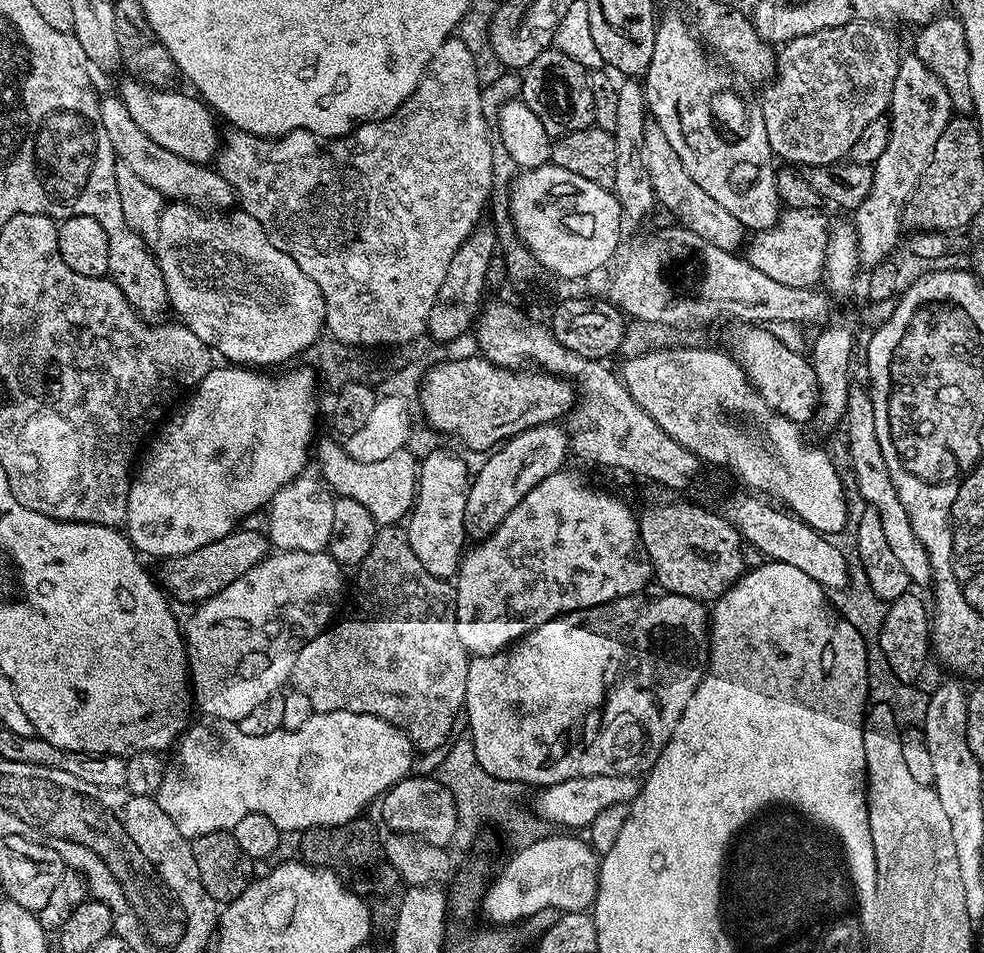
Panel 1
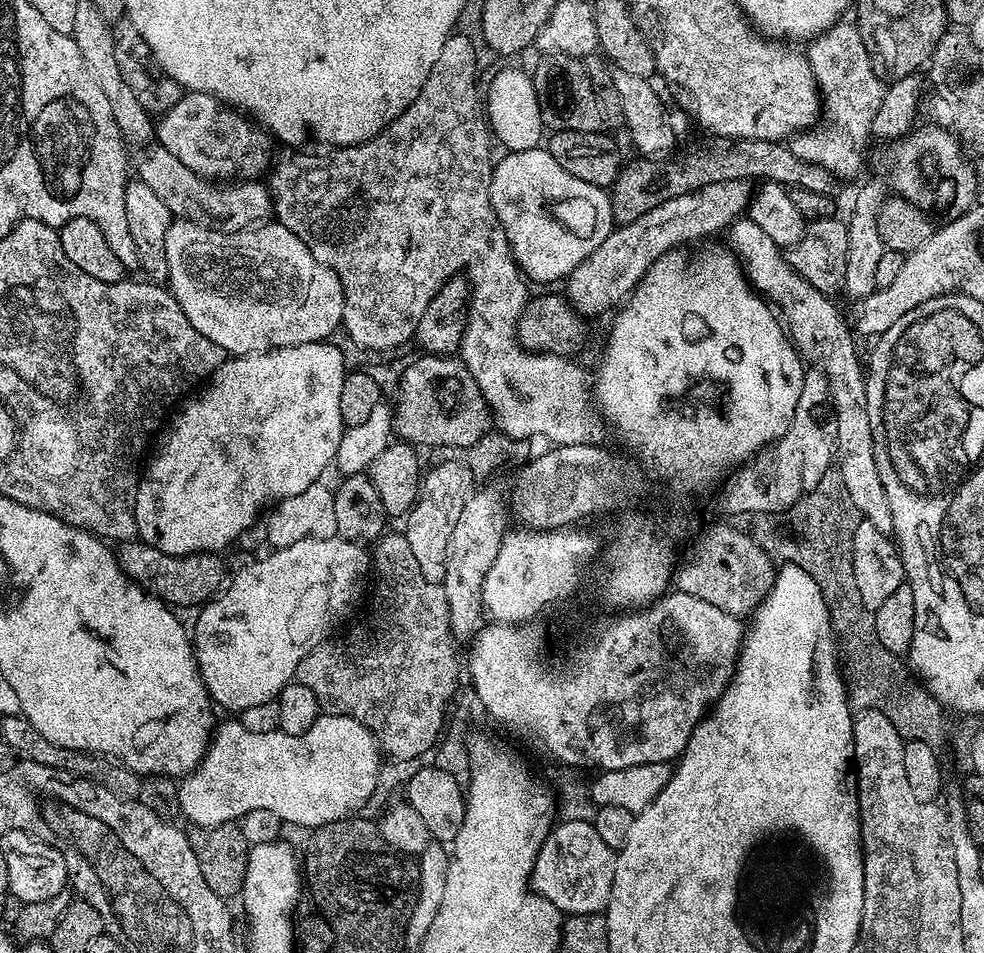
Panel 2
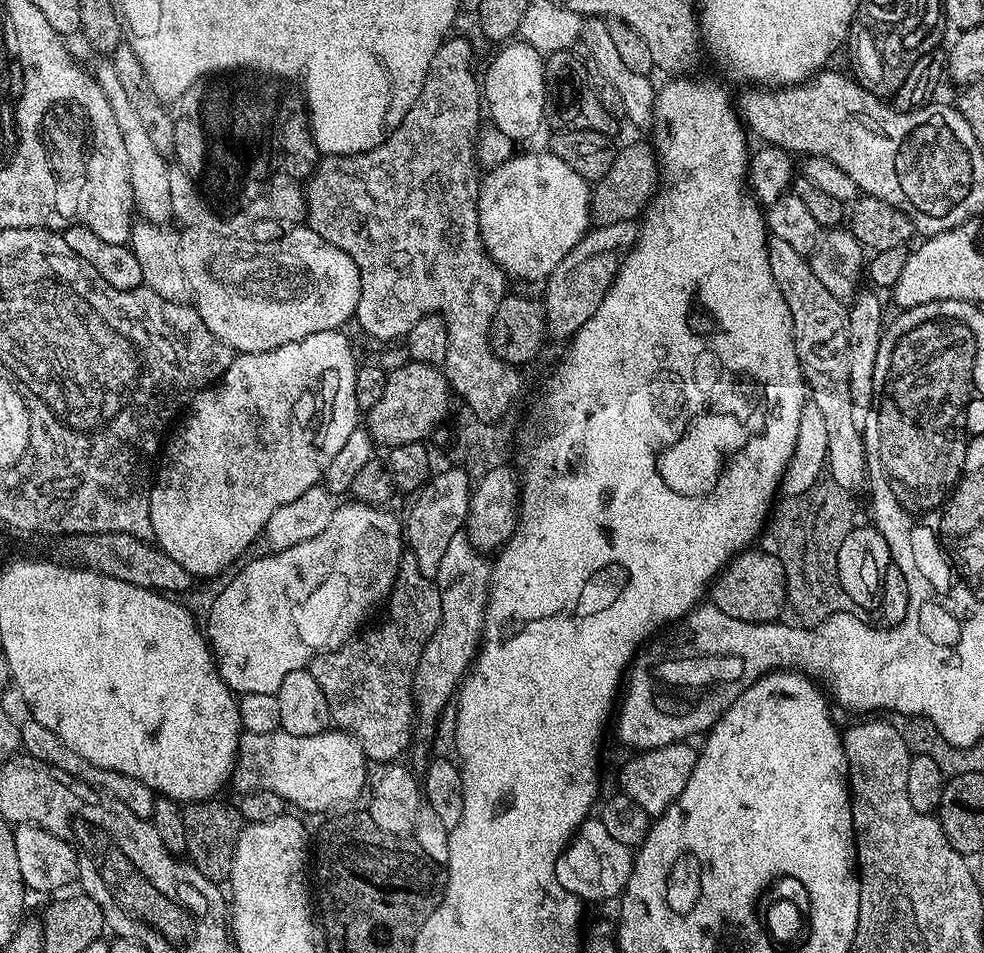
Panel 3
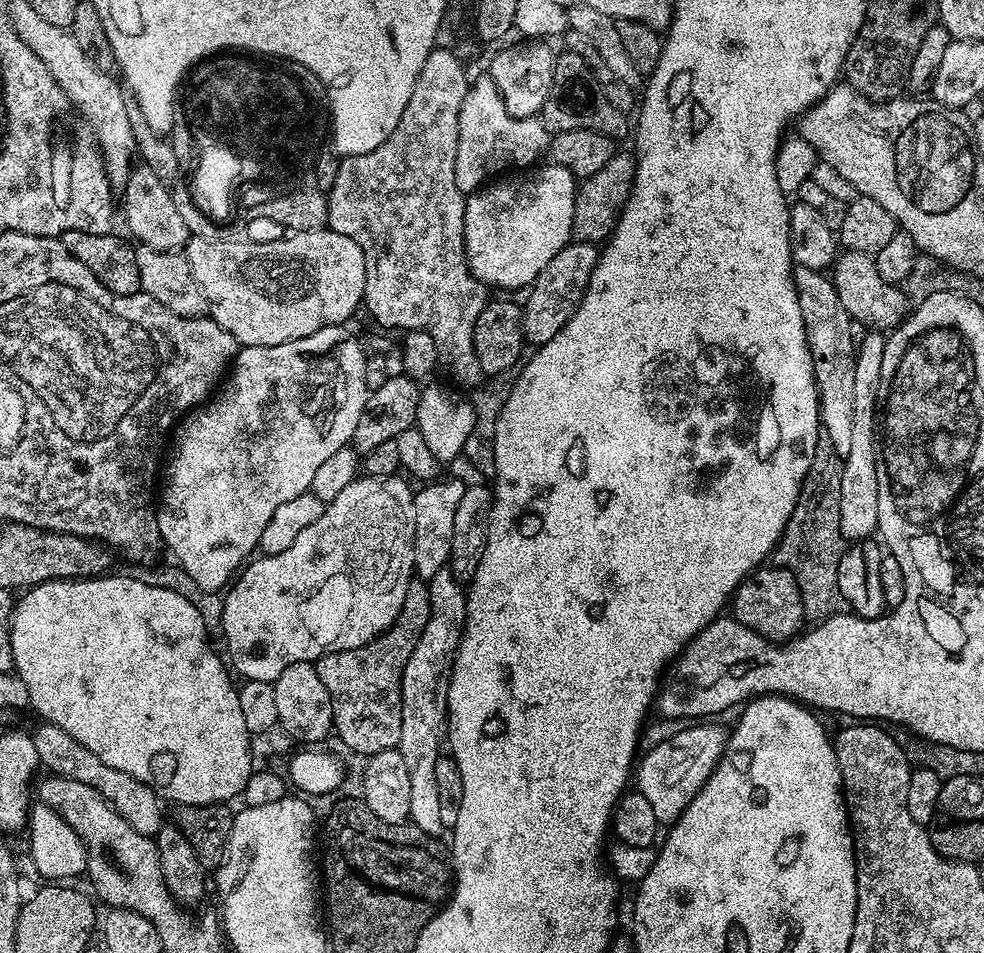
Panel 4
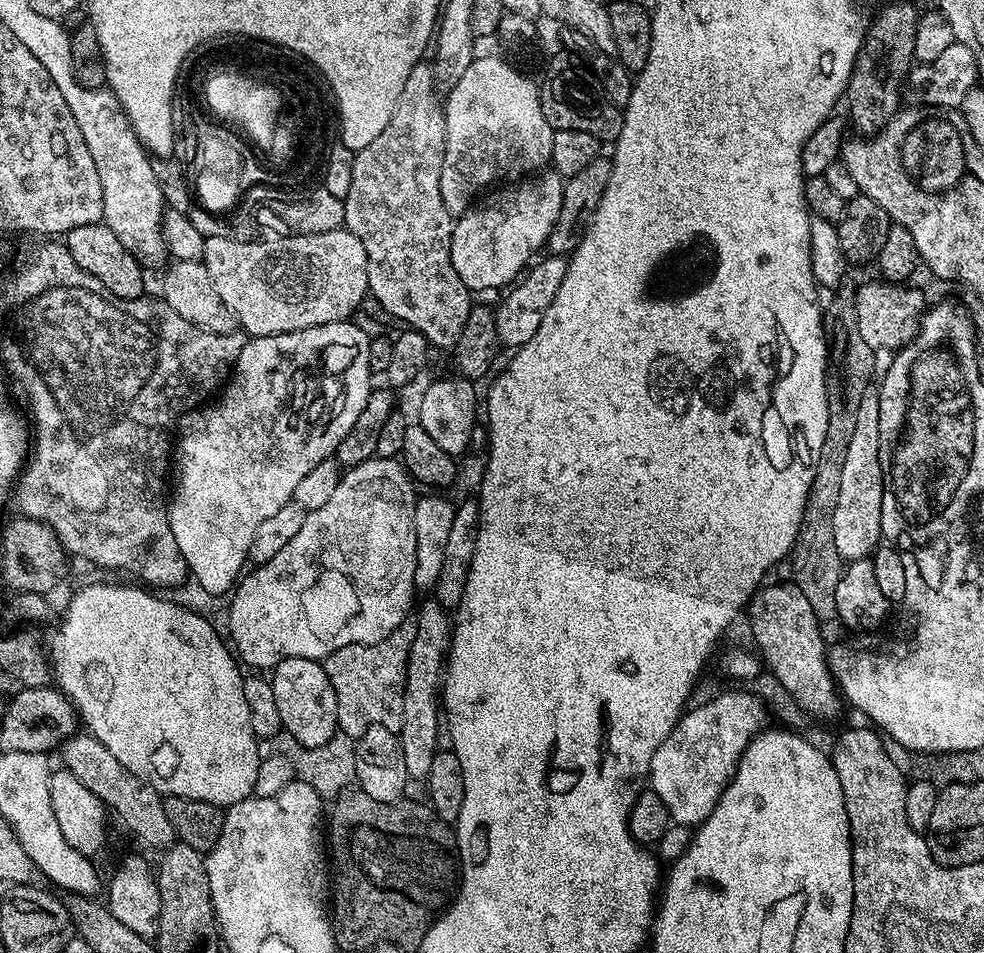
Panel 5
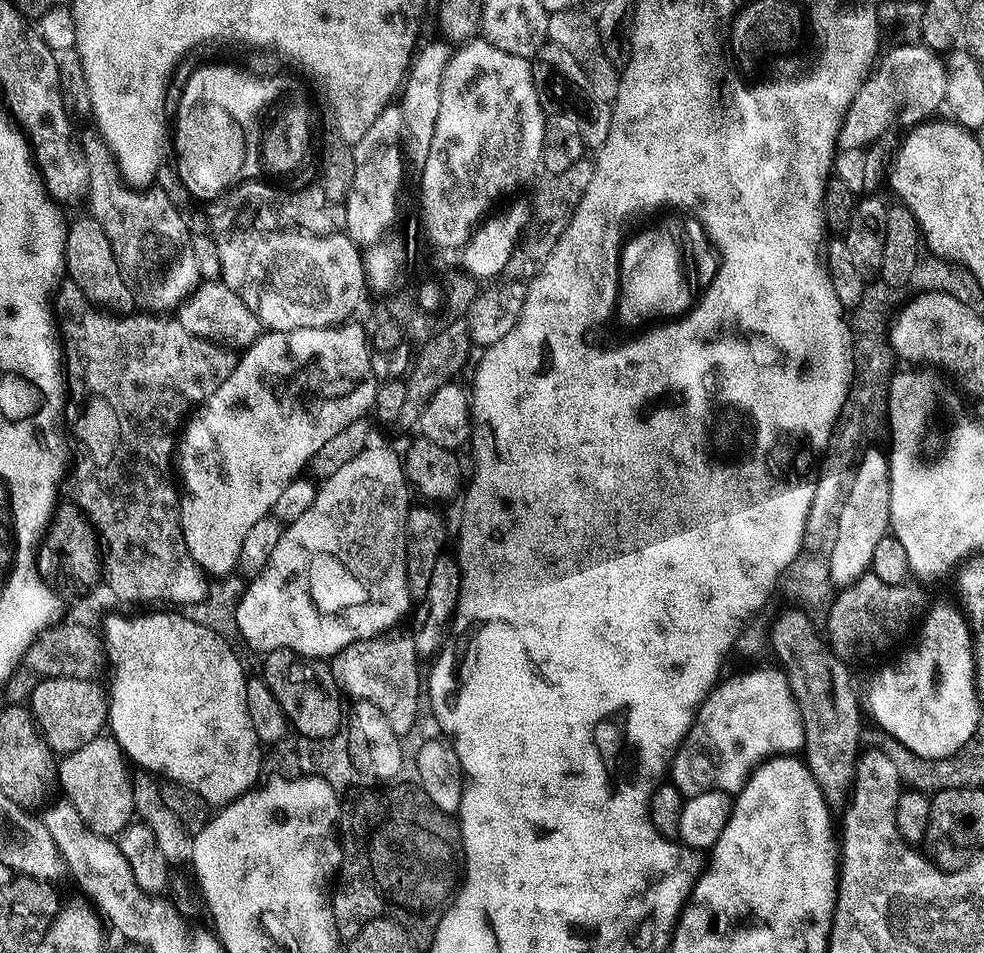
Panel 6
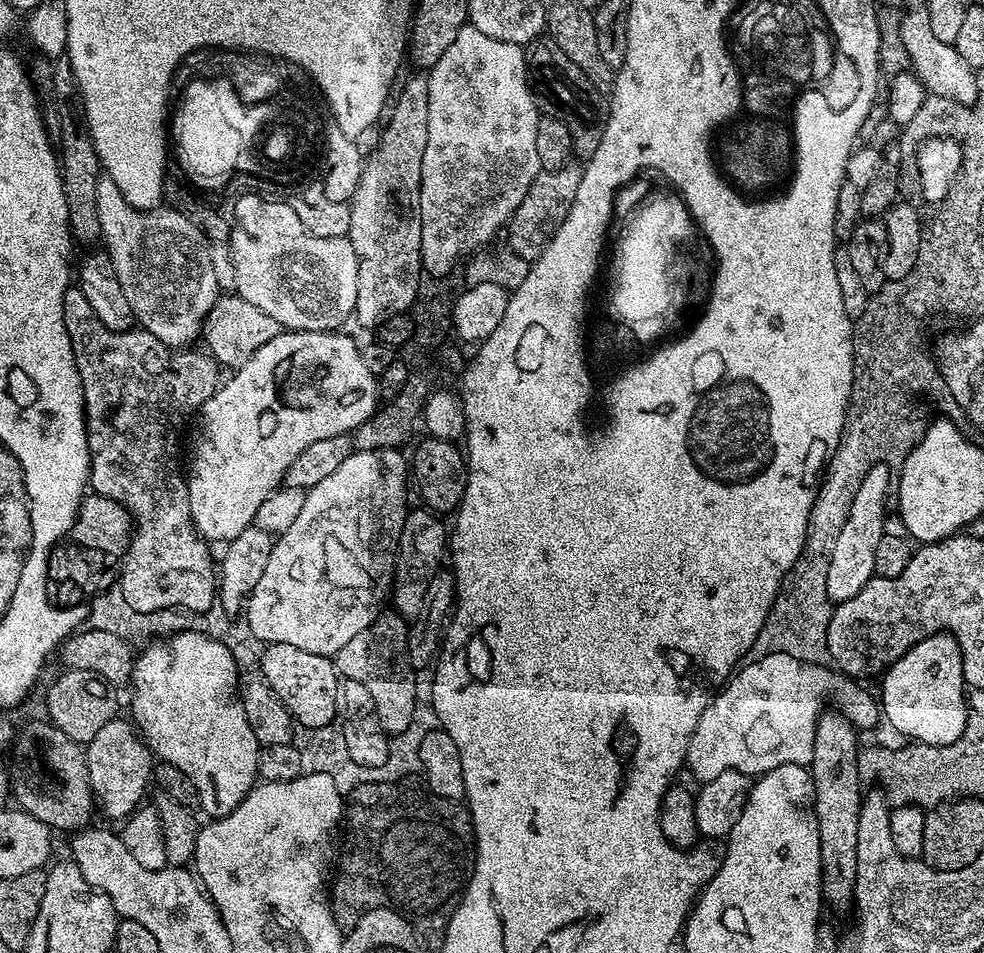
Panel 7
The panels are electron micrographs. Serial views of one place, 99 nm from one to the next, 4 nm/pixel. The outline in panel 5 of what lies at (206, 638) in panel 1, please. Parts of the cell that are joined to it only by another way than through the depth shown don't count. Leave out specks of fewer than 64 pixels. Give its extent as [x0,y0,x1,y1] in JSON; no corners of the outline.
[227,458,414,666]

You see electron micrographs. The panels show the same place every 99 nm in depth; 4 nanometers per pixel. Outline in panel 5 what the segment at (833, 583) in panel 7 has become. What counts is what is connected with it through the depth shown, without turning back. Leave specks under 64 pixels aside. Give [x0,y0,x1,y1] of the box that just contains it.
[834,390,884,562]

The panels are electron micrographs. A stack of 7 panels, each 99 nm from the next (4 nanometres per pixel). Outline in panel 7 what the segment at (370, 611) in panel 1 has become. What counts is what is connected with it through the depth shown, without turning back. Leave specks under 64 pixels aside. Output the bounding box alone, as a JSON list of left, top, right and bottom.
[334,610,416,734]

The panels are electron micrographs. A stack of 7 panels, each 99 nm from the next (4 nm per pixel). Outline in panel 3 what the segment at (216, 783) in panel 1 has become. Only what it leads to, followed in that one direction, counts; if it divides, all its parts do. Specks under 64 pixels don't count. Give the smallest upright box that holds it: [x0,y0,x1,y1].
[230,730,370,808]

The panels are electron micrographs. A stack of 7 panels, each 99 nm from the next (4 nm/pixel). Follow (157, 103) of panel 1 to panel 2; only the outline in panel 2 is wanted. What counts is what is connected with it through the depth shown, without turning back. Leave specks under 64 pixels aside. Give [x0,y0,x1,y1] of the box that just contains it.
[155,92,273,182]

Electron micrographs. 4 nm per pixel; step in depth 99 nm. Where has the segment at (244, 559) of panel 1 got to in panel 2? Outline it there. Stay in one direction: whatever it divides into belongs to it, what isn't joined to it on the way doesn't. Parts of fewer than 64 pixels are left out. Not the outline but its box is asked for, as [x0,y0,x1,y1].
[115,538,225,609]

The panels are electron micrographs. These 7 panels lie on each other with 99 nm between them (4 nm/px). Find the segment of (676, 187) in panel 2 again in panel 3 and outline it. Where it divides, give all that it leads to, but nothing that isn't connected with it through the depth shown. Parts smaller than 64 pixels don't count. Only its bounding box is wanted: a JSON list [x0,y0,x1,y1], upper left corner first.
[591,143,661,225]

